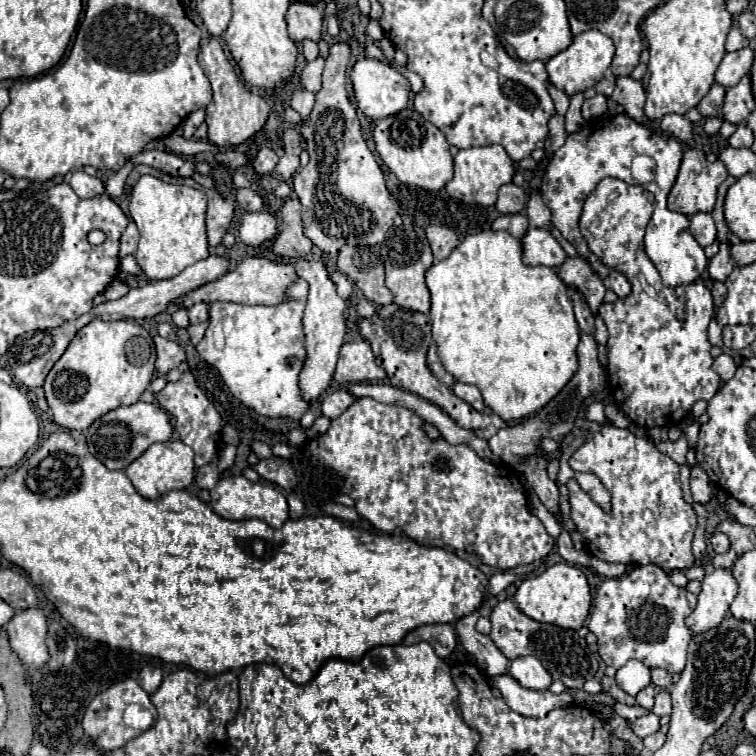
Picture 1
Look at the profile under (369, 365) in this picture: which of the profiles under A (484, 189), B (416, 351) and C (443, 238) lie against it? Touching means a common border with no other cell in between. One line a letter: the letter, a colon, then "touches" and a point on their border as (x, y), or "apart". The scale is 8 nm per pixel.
A: apart
B: touches (374, 355)
C: apart

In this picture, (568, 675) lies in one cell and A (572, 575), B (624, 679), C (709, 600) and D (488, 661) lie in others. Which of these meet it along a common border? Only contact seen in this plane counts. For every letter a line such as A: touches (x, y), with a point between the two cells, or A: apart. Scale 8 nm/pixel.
A: touches (541, 621)
B: apart
C: apart
D: touches (499, 648)

